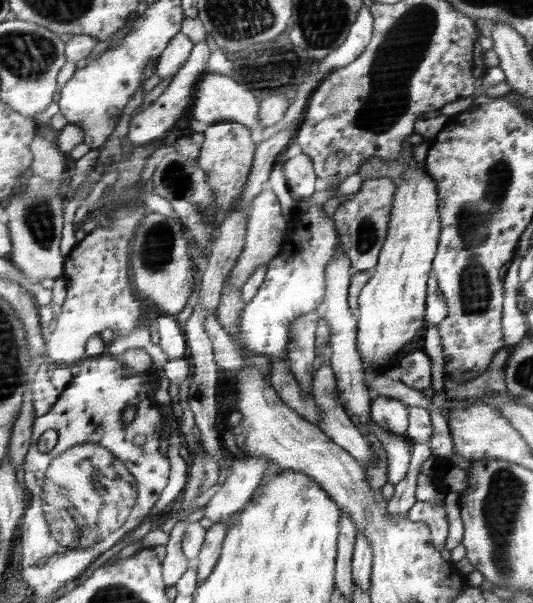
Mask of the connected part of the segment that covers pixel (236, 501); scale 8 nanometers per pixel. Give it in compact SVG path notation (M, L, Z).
M263 455L232 458L225 484L217 491L205 507L205 517L217 520L227 519L230 514L241 510L253 491L259 486L265 470L269 466L269 458Z

